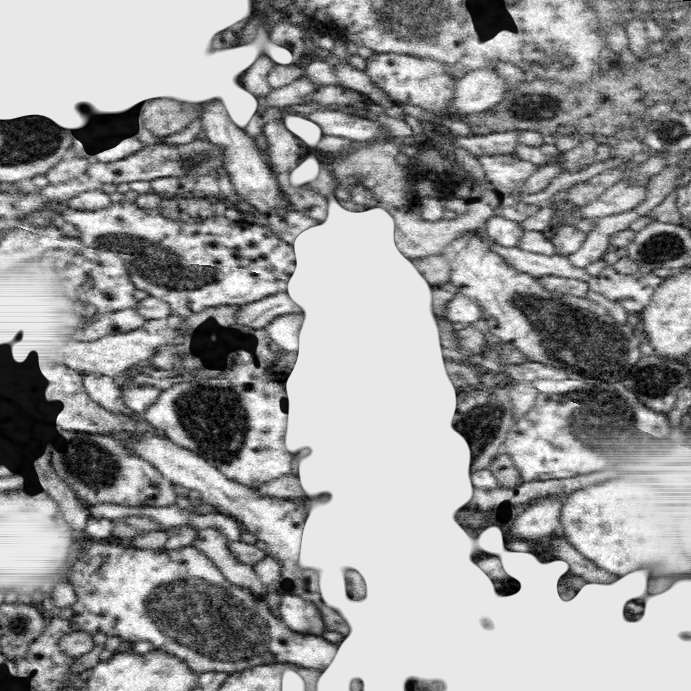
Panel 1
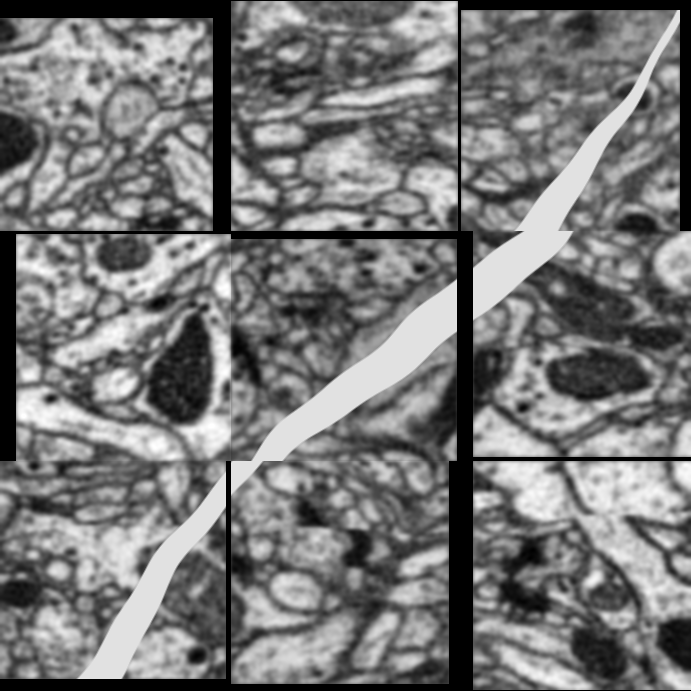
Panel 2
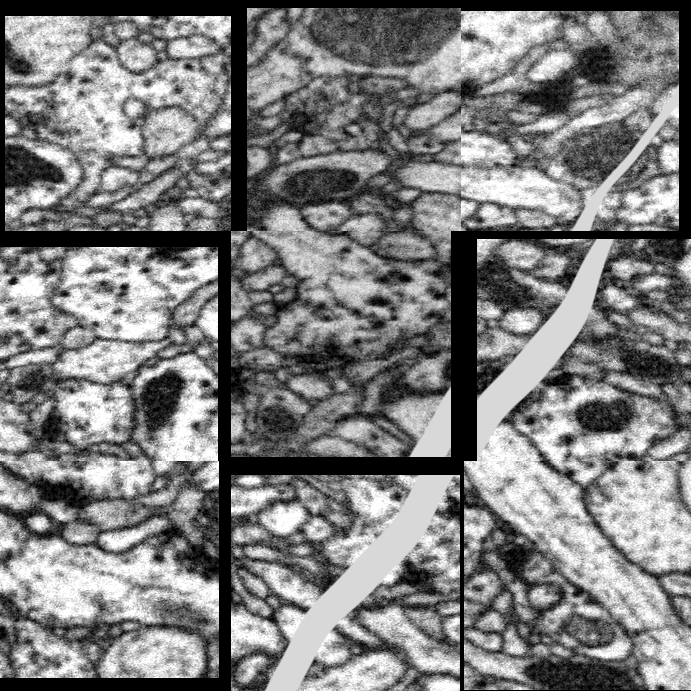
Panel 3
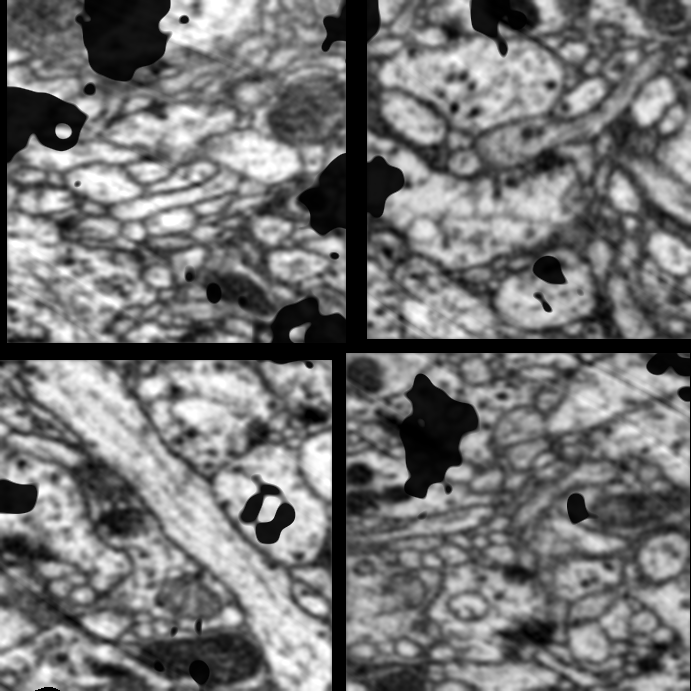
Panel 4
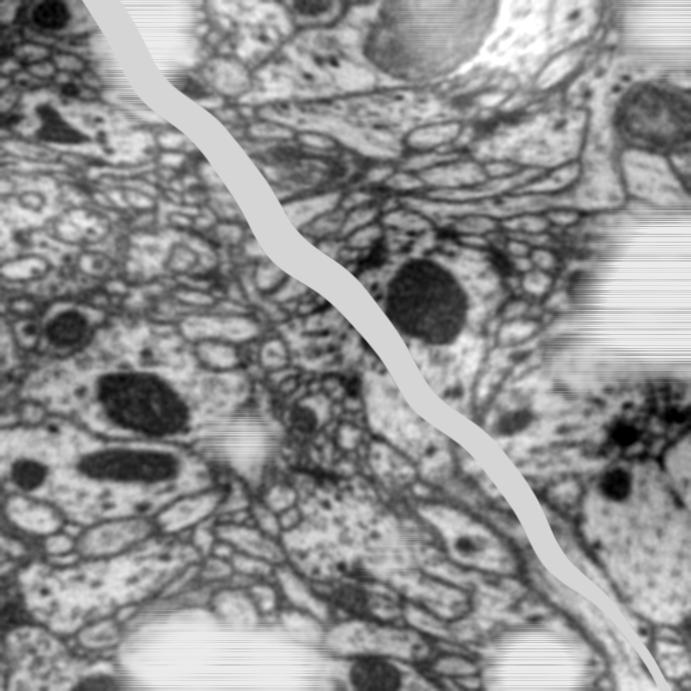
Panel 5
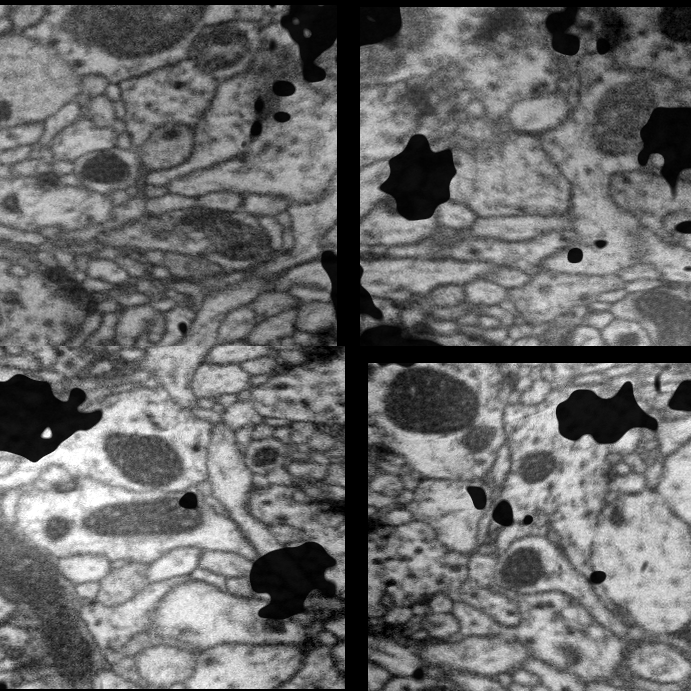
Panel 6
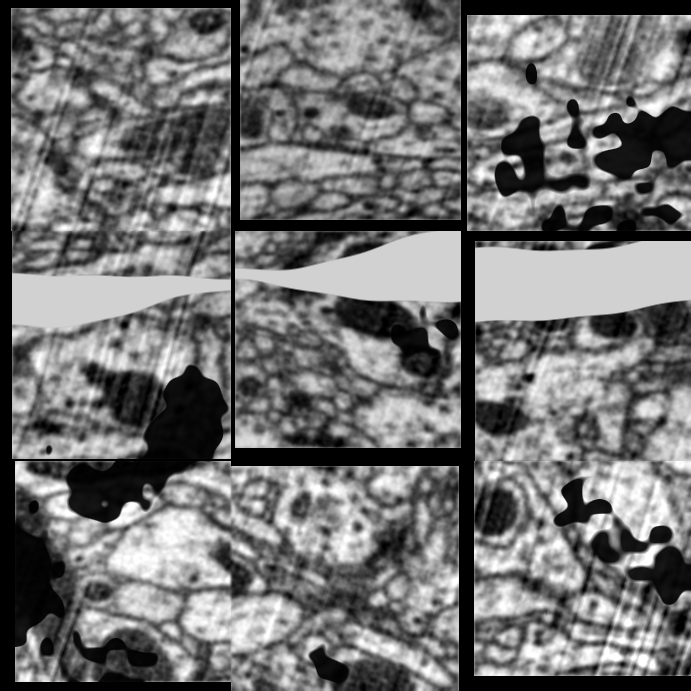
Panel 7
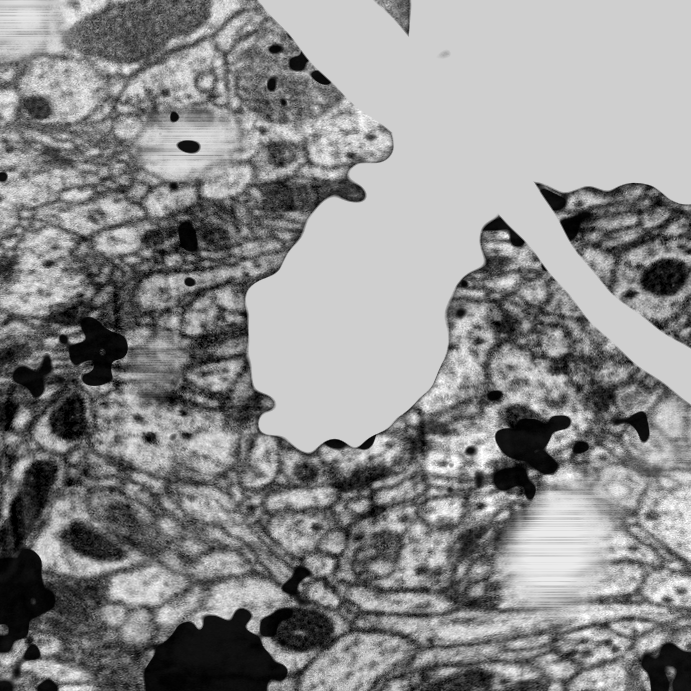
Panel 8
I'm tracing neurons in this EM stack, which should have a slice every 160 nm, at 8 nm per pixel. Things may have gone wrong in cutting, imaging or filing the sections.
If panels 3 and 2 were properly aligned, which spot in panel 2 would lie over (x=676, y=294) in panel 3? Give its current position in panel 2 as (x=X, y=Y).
(x=657, y=272)

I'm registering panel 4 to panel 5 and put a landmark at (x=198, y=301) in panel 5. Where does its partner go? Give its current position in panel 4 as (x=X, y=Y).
(x=515, y=653)

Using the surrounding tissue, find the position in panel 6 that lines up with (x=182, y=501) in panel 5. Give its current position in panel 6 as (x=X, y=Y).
(x=195, y=540)

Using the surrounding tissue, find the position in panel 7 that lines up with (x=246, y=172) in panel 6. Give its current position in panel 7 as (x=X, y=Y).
(x=266, y=48)

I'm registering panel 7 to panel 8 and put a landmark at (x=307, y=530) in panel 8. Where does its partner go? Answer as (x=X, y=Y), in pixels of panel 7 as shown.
(x=231, y=471)

